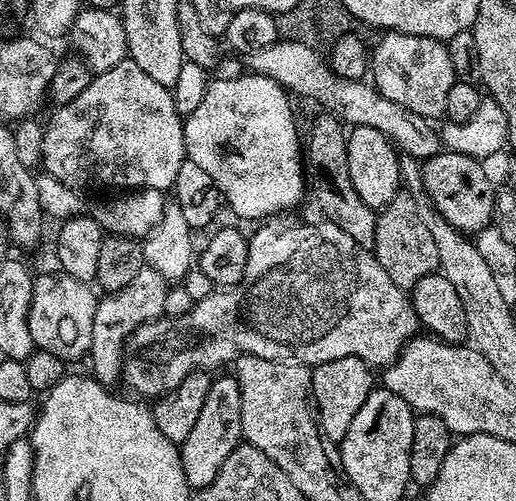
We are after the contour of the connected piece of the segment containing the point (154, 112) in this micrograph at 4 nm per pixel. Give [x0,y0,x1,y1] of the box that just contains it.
[41,58,187,193]

